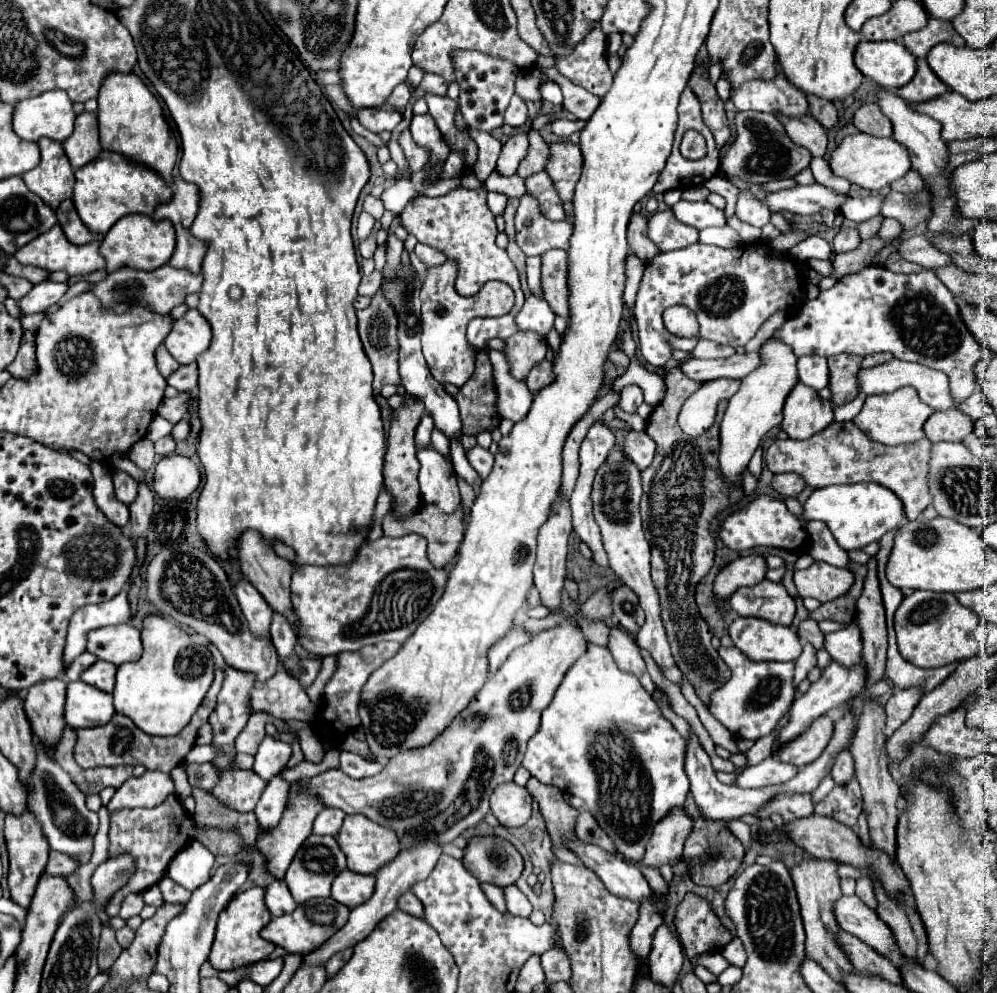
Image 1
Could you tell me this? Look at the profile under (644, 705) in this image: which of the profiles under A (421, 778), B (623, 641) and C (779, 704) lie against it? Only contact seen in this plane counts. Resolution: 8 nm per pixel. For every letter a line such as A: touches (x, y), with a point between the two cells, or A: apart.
A: touches (551, 701)
B: touches (628, 672)
C: apart

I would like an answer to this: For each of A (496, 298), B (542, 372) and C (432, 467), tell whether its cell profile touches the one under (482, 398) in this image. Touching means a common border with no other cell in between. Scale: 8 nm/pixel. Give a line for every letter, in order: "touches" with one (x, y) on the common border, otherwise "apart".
A: touches (471, 375)
B: apart
C: apart

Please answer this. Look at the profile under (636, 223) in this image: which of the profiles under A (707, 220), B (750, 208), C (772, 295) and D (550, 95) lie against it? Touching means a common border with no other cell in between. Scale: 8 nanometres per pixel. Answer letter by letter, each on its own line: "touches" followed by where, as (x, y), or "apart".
A: apart
B: apart
C: touches (653, 258)
D: apart

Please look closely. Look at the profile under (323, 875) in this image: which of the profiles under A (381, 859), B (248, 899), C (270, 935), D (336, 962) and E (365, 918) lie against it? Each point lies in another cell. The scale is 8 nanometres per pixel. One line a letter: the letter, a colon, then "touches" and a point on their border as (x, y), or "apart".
A: touches (341, 850)
B: apart
C: touches (312, 898)
D: apart
E: apart

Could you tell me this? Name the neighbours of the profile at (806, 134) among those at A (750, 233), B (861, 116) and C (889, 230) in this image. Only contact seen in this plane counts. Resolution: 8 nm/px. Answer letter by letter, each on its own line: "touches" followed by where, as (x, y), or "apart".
A: apart
B: apart
C: apart

